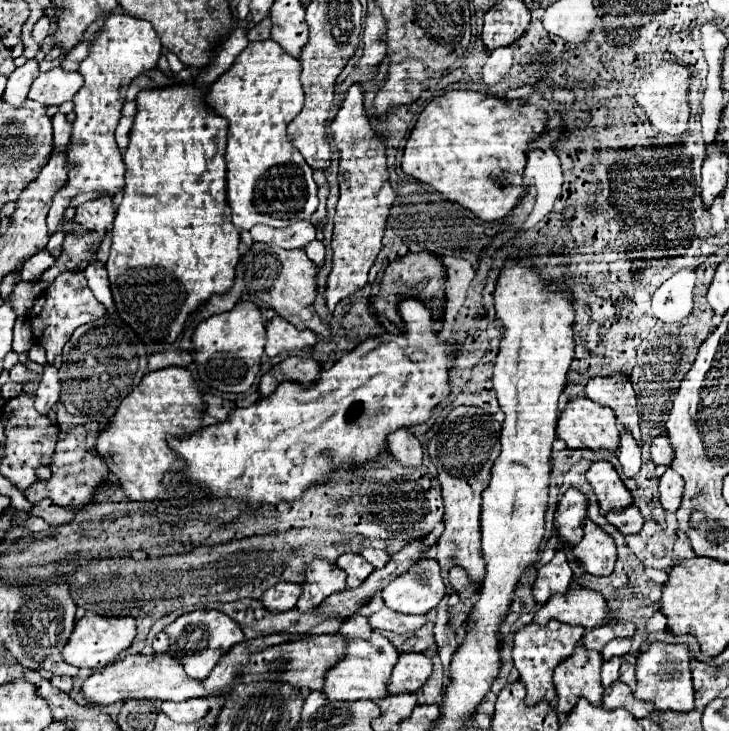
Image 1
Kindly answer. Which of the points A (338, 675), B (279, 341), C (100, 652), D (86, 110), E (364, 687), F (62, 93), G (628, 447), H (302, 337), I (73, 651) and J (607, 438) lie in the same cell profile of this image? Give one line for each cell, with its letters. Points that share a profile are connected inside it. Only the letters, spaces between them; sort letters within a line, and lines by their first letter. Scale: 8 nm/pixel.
A E
B H
C I
D
F
G
J

